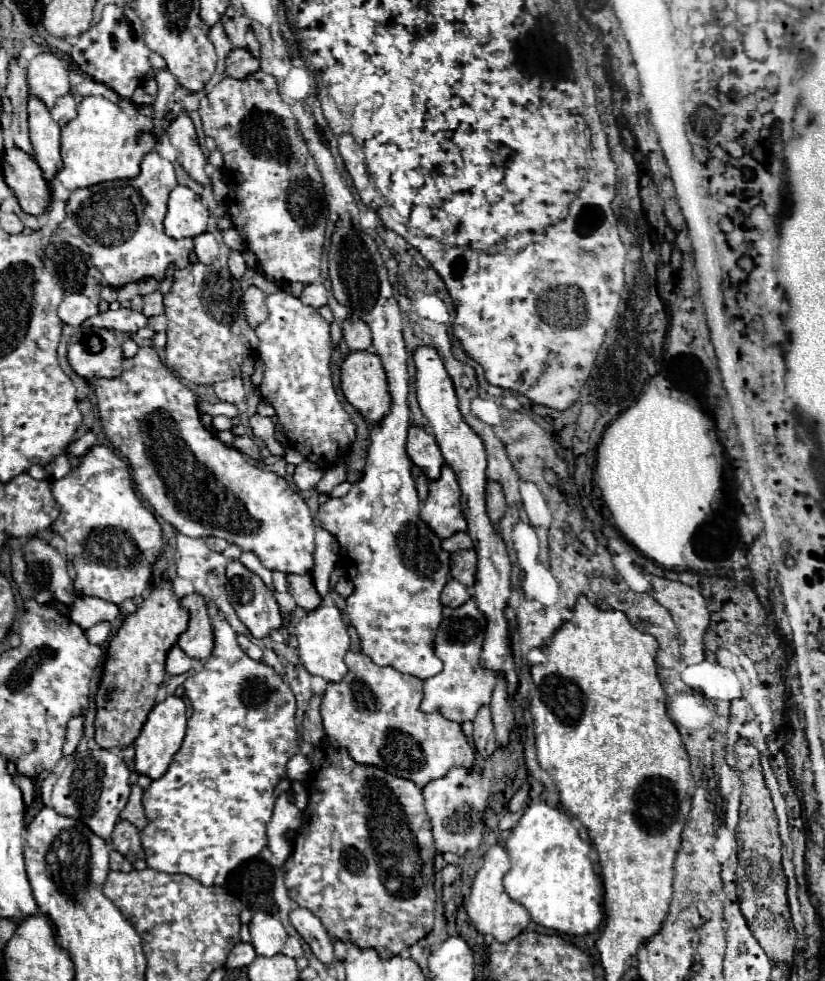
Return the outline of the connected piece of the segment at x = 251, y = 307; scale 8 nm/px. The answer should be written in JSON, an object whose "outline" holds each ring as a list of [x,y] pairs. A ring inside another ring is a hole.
{"outline":[[[250,286],[242,296],[246,320],[252,328],[256,328],[258,324],[262,324],[268,318],[268,308],[266,308],[264,300],[266,300],[266,296],[256,286]]]}

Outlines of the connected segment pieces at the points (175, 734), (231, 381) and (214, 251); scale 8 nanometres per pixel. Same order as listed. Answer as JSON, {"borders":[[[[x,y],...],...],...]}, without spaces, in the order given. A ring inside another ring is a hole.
{"borders":[[[[168,696],[164,702],[156,704],[150,710],[150,714],[140,730],[140,736],[134,740],[134,750],[136,750],[134,770],[152,780],[158,780],[160,776],[164,776],[174,754],[178,752],[178,748],[184,740],[184,732],[186,732],[186,706],[178,696]]],[[[228,378],[224,382],[218,382],[218,384],[214,384],[214,392],[220,400],[230,402],[230,404],[238,404],[244,400],[242,378]]],[[[210,232],[194,238],[194,254],[202,264],[212,264],[218,258],[218,242]]]]}

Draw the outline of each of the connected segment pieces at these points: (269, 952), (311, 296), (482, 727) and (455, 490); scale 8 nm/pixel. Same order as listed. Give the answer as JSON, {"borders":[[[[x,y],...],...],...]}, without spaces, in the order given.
{"borders":[[[[256,912],[250,922],[252,946],[260,956],[274,956],[280,954],[288,934],[280,920],[266,912]]],[[[310,284],[302,290],[302,296],[300,300],[306,304],[306,306],[312,306],[312,308],[320,308],[326,304],[326,288],[322,284]]],[[[482,706],[478,710],[478,716],[474,718],[474,746],[476,752],[484,758],[488,758],[496,750],[496,740],[494,740],[494,724],[490,718],[490,708]]],[[[442,466],[440,478],[430,482],[430,492],[420,510],[420,518],[442,540],[456,532],[466,532],[466,520],[460,504],[460,486],[450,466]]]]}

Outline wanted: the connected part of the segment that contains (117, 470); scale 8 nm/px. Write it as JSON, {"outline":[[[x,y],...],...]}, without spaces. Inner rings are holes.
{"outline":[[[94,446],[86,456],[82,456],[82,464],[76,470],[70,470],[62,480],[54,480],[54,498],[60,506],[60,516],[52,528],[66,540],[66,556],[76,570],[74,588],[84,596],[96,596],[114,604],[122,604],[128,598],[142,598],[158,578],[158,560],[162,558],[166,540],[158,518],[146,510],[134,492],[128,462],[106,446]]]}

